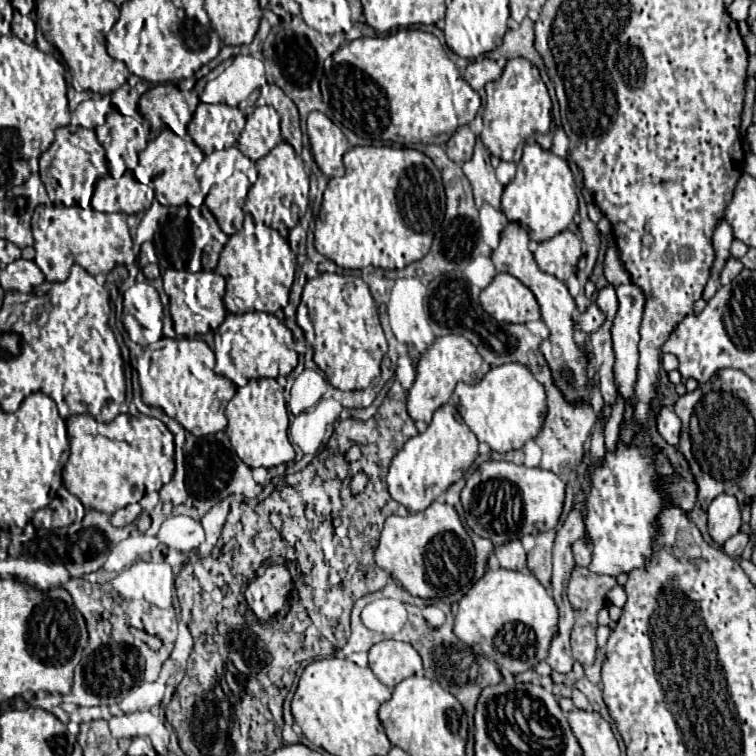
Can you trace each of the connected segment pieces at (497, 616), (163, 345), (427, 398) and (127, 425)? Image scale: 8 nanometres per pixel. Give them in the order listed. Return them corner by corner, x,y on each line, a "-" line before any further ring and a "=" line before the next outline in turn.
488,568
460,600
454,634
484,658
494,660
512,674
522,674
546,660
550,644
558,634
558,608
536,576
=
160,338
160,342
144,349
135,369
142,386
142,400
147,405
161,408
174,419
176,416
188,432
208,436
226,428
228,420
224,408
236,394
236,386
232,380
214,374
214,352
203,339
194,338
197,340
=
448,334
444,338
436,338
428,352
422,354
416,368
416,382
408,392
408,414
414,422
432,422
432,414
450,400
458,382
478,384
482,380
482,356
476,346
468,342
464,336
=
76,414
66,420
66,428
70,440
70,458
64,466
62,478
68,492
78,496
86,508
114,514
132,502
140,502
146,492
158,492
174,474
174,436
158,418
144,414
120,414
110,424
104,424
96,422
90,414

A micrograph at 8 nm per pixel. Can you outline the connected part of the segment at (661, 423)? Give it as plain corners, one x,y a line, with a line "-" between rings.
662,408
656,416
656,428
660,432
660,436
674,448
678,448
678,440
680,440
680,418
674,414
672,408

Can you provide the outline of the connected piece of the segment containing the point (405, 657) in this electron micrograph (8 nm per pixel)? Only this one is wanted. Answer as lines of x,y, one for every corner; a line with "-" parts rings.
382,640
370,648
368,658
370,670
388,688
394,688
402,680
424,670
420,654
406,642

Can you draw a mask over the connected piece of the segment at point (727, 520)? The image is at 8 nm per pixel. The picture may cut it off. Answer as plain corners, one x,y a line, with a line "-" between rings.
720,494
712,500
708,508
708,532
716,546
724,546
728,538
732,538
740,530
740,508
736,498
728,494

